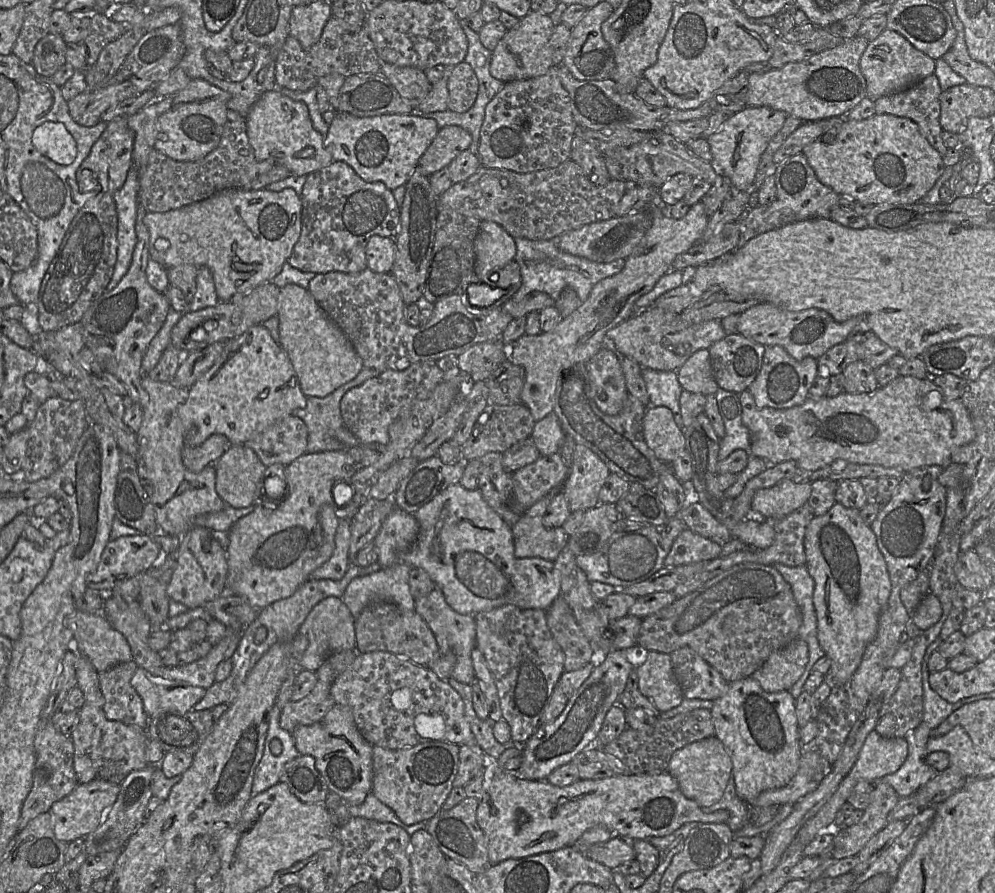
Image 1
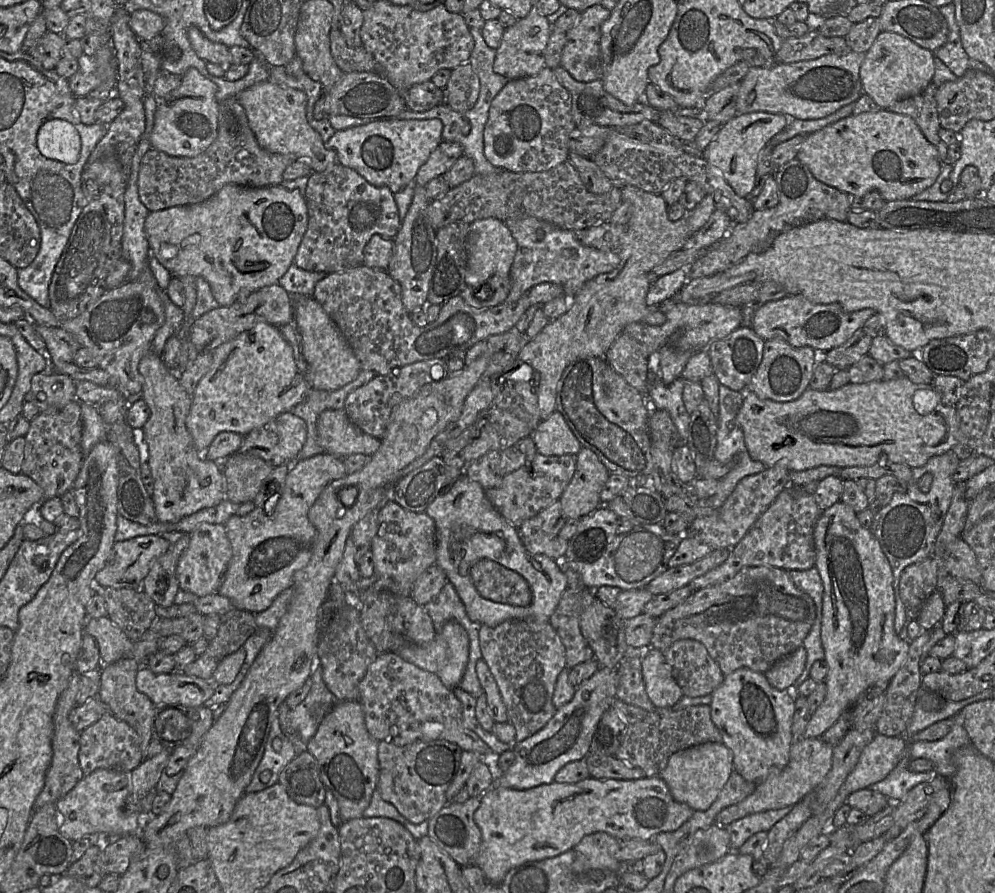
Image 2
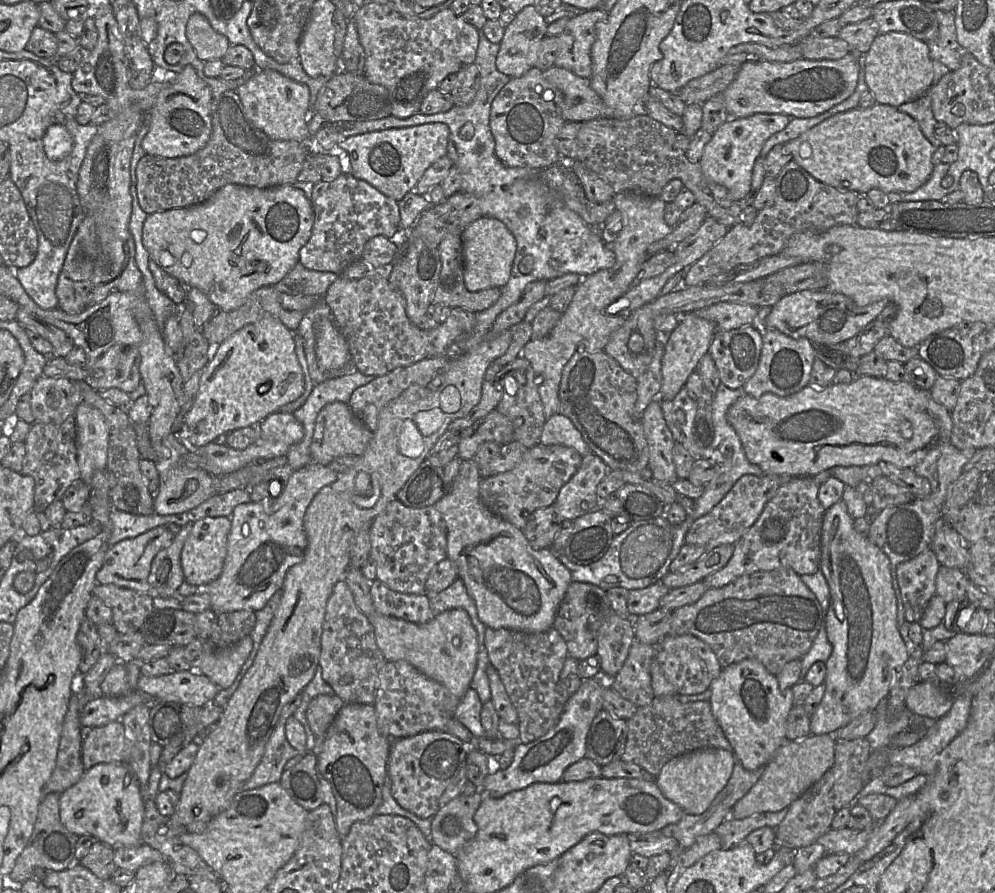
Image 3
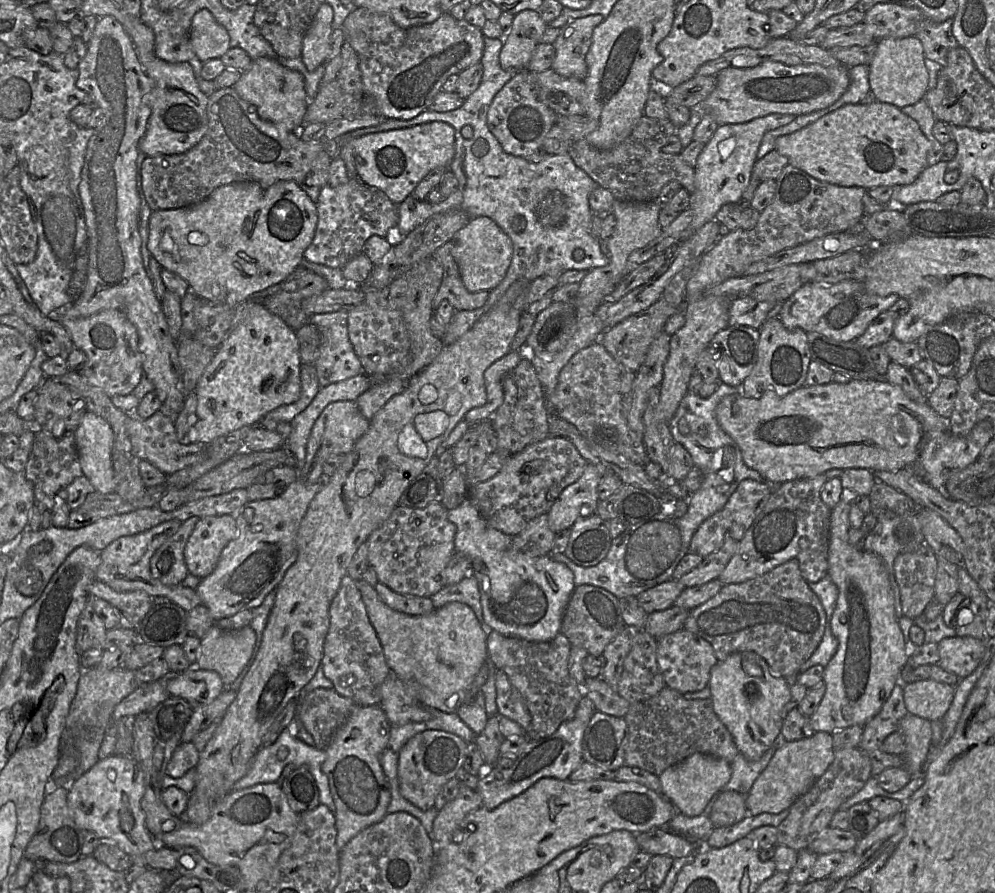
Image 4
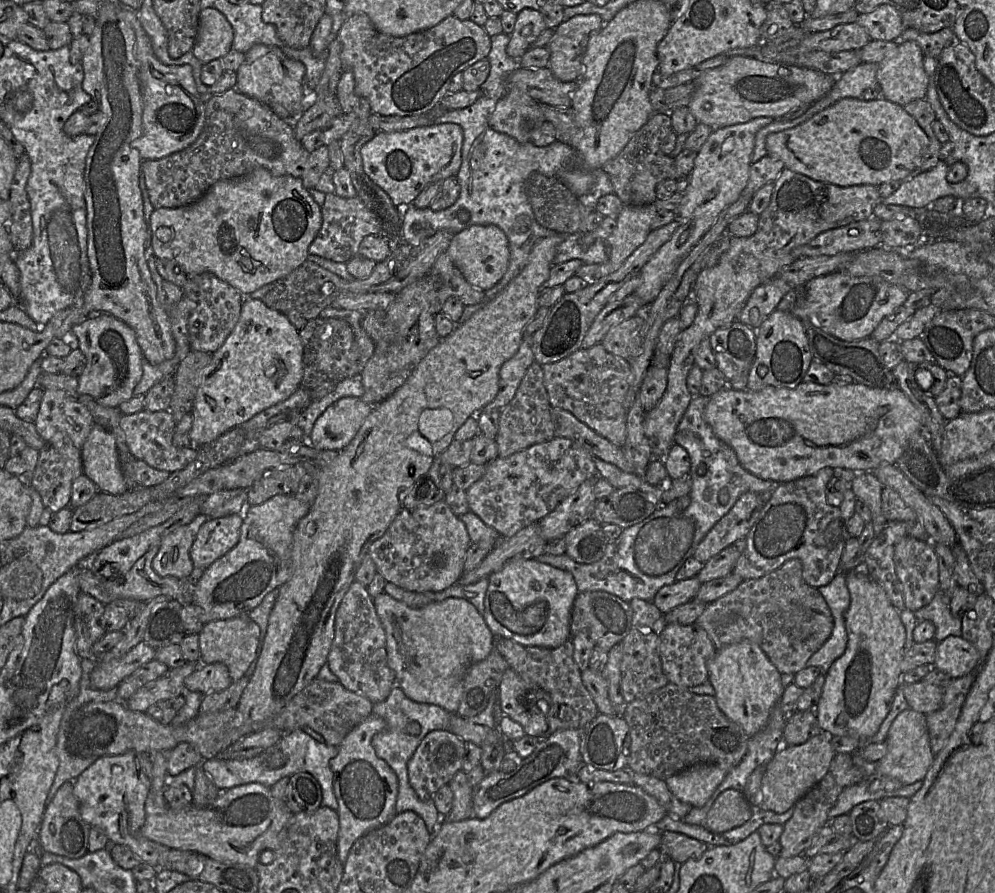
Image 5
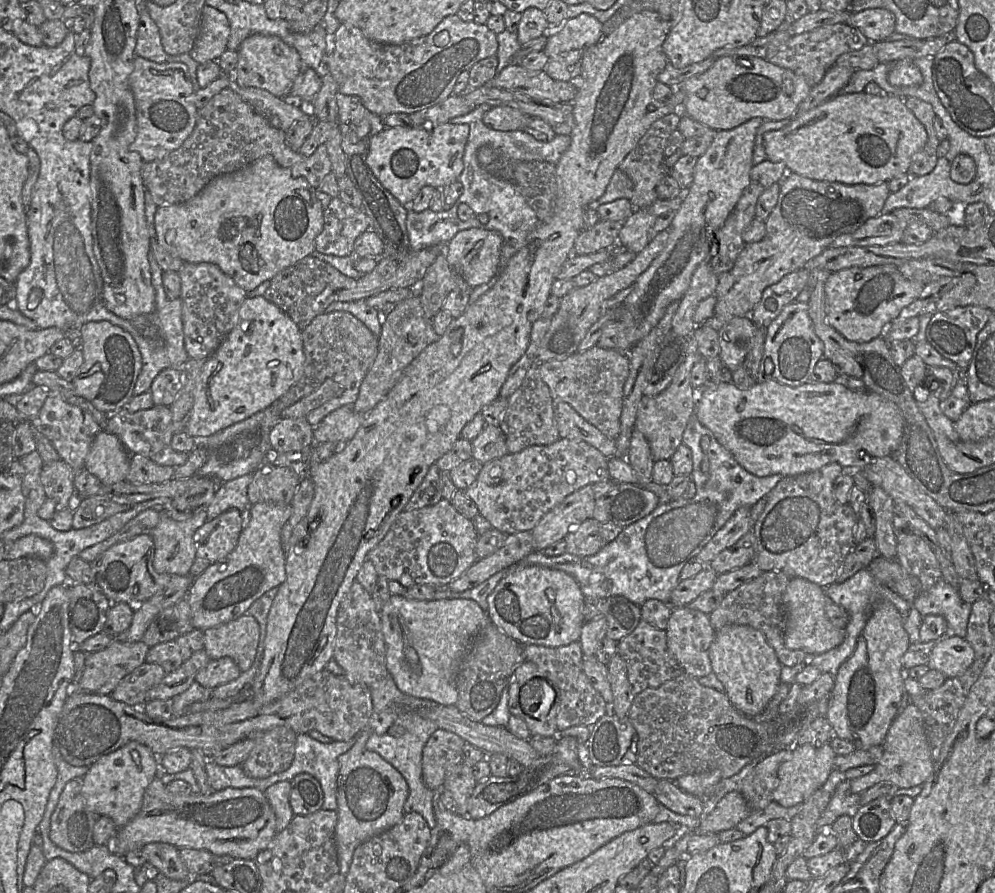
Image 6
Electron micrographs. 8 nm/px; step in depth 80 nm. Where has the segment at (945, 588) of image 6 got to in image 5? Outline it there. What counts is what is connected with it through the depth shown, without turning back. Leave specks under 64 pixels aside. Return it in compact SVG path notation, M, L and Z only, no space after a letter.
M938 590L932 601L914 612L918 622L931 621L935 626L934 641L940 642L948 636L961 636L961 616L955 616L950 609L950 594Z

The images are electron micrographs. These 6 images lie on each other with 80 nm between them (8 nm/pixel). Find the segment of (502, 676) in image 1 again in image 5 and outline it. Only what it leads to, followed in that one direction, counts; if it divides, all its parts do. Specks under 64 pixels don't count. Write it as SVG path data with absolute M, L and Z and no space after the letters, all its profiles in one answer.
M496 637L494 640L494 649L496 649L504 657L504 659L507 661L507 663L509 665L509 668L513 669L526 682L533 683L533 684L537 685L538 687L543 689L546 693L548 693L548 695L550 696L549 709L548 709L548 712L546 714L548 729L544 735L537 736L537 737L549 737L554 732L556 732L557 730L561 730L561 729L585 728L599 714L597 706L596 706L593 698L591 697L589 691L587 690L587 688L585 687L585 685L583 683L582 673L581 673L578 665L576 664L576 662L573 659L574 646L573 646L571 639L566 640L563 644L561 644L560 646L558 646L556 648L549 648L549 647L540 647L540 646L527 646L527 645L520 644L520 643L513 641L511 639L508 639L508 638Z

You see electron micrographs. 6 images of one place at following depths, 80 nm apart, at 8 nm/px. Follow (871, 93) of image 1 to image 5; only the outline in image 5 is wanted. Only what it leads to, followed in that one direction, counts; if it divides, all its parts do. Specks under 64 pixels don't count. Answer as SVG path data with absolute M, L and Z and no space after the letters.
M916 42L898 43L898 46L878 64L876 78L882 98L902 107L914 100L925 99L928 76L923 66L924 57L922 49Z

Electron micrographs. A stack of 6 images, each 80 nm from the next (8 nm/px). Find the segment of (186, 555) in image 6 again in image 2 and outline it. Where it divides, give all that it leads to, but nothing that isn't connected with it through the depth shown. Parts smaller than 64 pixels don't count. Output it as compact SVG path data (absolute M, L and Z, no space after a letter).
M184 534L155 561L144 578L143 592L153 600L156 606L170 607L173 604L179 590L176 566L188 543L189 534Z

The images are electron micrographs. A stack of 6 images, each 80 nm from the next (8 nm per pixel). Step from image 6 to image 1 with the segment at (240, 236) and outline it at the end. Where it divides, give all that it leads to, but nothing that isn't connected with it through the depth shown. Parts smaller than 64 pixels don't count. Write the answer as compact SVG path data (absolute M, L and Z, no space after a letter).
M287 188L278 192L268 191L266 189L225 189L205 200L178 209L170 210L164 213L147 212L144 216L143 222L146 225L150 235L149 255L151 259L155 260L166 269L183 264L192 264L197 268L209 268L212 273L215 291L219 302L228 302L237 296L249 292L250 290L261 284L271 283L275 276L280 273L283 265L291 256L293 248L299 239L302 225L301 213L301 199L298 194L291 188Z

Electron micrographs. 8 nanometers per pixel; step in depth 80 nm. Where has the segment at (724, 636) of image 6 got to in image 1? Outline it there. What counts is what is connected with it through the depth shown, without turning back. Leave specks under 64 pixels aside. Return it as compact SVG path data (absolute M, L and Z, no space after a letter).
M751 676L730 683L726 694L714 701L711 711L715 737L726 747L732 761L732 775L738 797L750 807L750 822L762 826L773 819L779 806L752 808L761 792L786 786L796 775L803 747L799 738L799 727L795 713L796 699L789 691L765 692Z

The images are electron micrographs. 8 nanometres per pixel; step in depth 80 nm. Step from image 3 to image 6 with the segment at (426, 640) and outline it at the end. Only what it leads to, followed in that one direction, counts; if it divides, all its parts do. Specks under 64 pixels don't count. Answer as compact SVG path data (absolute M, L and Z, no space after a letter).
M390 595L379 614L386 667L400 691L441 705L455 705L456 676L474 638L490 622L486 612L471 599L418 601Z

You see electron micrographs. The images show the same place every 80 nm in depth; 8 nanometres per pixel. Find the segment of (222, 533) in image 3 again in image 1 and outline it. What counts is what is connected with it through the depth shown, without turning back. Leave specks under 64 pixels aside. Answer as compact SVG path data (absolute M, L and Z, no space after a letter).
M192 527L181 538L173 554L174 570L166 592L171 600L194 609L226 592L228 563L226 548L205 527Z

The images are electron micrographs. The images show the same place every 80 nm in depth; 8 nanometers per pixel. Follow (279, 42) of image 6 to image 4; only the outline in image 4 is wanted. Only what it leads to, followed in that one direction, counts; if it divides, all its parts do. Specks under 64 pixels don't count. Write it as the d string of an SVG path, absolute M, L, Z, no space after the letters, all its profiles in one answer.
M267 57L252 60L250 67L241 72L233 88L243 100L254 107L258 116L279 128L299 132L308 107L303 75Z

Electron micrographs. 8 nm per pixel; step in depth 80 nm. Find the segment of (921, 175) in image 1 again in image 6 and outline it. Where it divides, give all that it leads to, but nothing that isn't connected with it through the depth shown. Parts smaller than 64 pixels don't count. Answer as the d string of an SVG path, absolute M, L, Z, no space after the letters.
M863 91L838 93L810 111L794 116L782 129L766 132L763 146L767 160L784 163L786 173L793 172L817 181L873 185L909 174L913 158L923 149L927 139L924 125L906 107L903 98L883 93L869 95Z

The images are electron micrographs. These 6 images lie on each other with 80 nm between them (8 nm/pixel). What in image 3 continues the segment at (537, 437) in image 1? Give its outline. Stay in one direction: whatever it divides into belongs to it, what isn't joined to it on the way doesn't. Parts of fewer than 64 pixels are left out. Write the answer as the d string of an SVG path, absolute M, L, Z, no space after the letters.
M560 413L546 420L540 444L568 446L574 448L581 456L592 452L571 420Z

